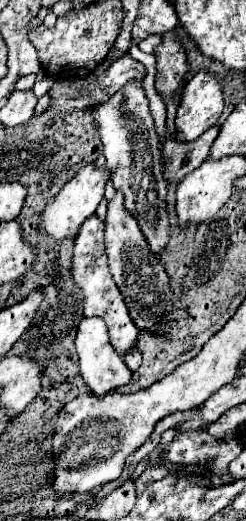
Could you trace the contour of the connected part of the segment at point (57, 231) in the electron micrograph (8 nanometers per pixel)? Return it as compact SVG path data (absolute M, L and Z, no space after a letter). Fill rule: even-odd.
M88 164L84 166L64 188L62 192L58 194L58 198L50 204L46 204L44 212L40 214L40 230L46 232L50 238L54 240L64 240L68 236L76 236L82 222L86 218L90 218L98 204L102 202L104 198L104 188L106 188L106 182L110 180L110 170L104 166L104 168L96 168L94 164Z

